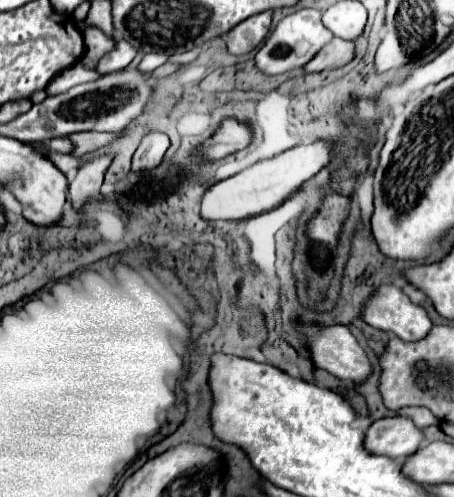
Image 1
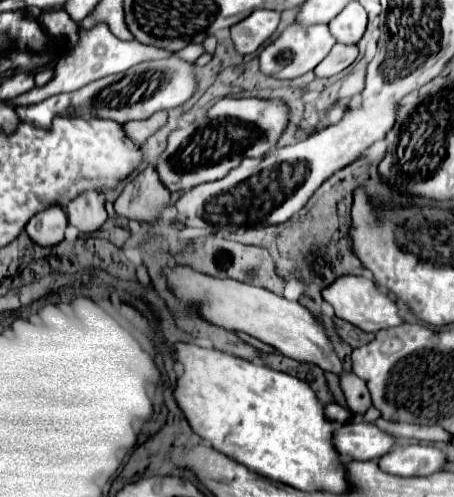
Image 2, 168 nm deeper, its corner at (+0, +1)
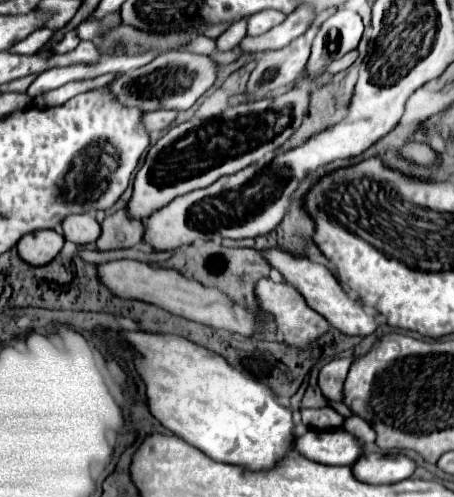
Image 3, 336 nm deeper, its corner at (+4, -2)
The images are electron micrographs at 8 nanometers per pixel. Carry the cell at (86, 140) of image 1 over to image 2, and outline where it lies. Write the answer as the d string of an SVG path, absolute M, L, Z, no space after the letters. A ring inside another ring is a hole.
M156 112L154 116L150 116L148 120L140 120L140 122L128 122L124 124L124 132L128 136L128 140L142 144L150 134L154 134L158 128L162 128L166 124L166 112Z

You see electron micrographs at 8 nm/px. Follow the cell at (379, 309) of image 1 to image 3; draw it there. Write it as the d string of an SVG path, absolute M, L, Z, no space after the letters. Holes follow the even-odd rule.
M270 247L270 249L264 249L260 253L270 263L270 267L278 269L278 273L284 277L286 283L290 283L290 285L294 285L298 289L298 293L304 297L304 301L308 301L308 307L312 307L316 313L324 315L324 319L332 327L336 327L344 335L366 337L366 335L374 333L374 329L376 329L374 317L368 315L366 309L344 291L344 287L338 283L338 279L330 273L328 267L310 263L306 257L294 255L294 253L286 251L286 249L280 249L280 247Z

